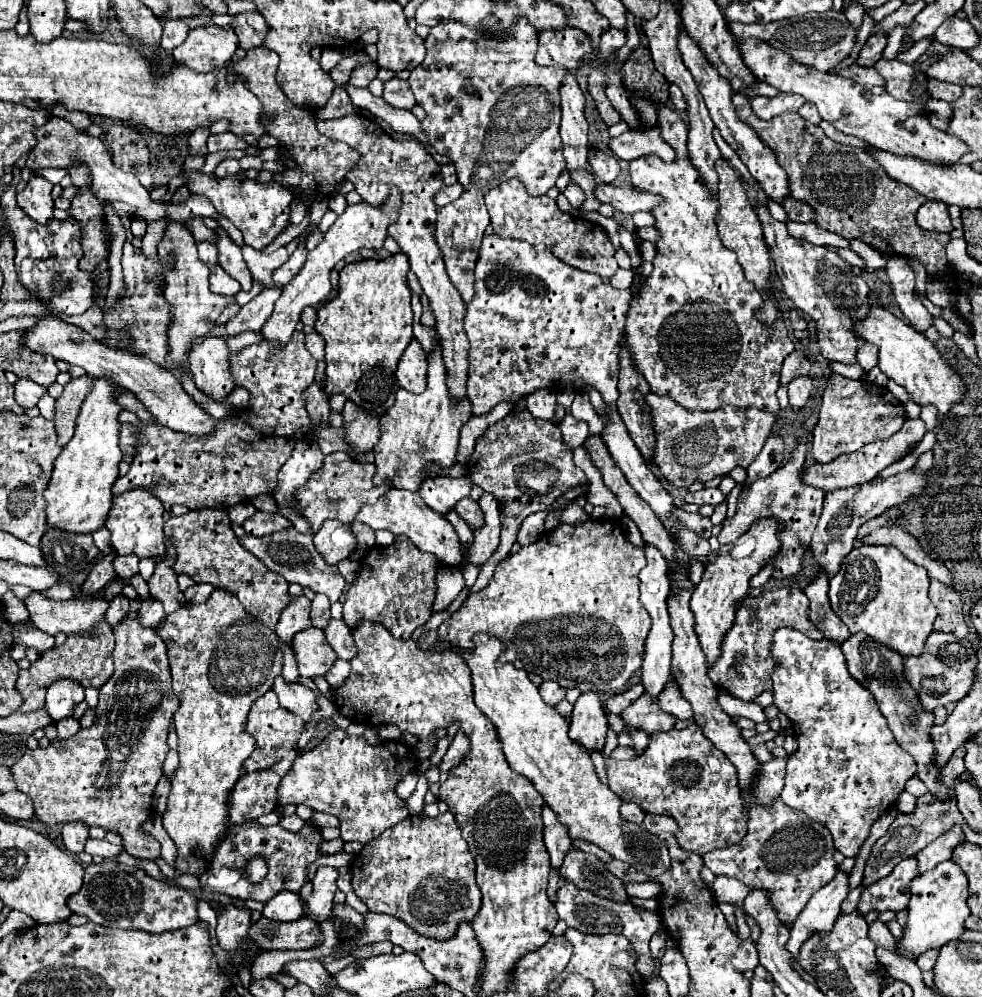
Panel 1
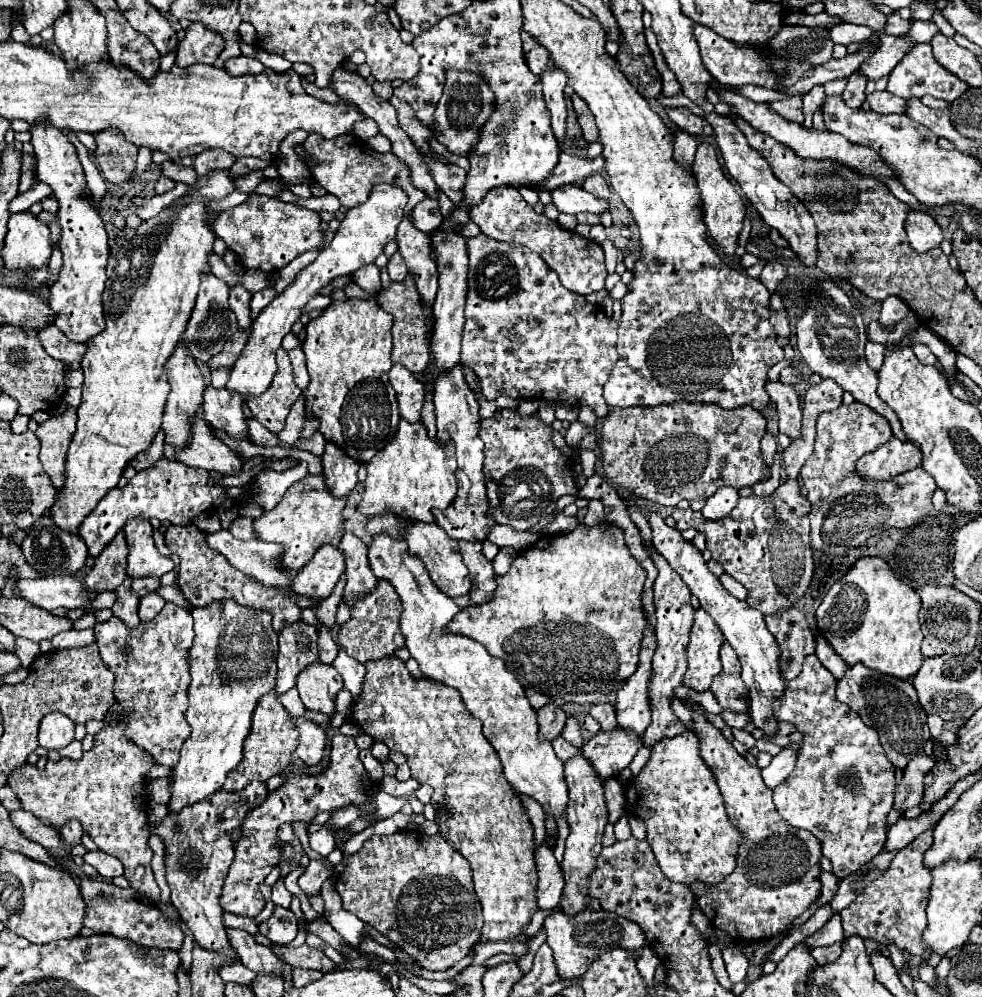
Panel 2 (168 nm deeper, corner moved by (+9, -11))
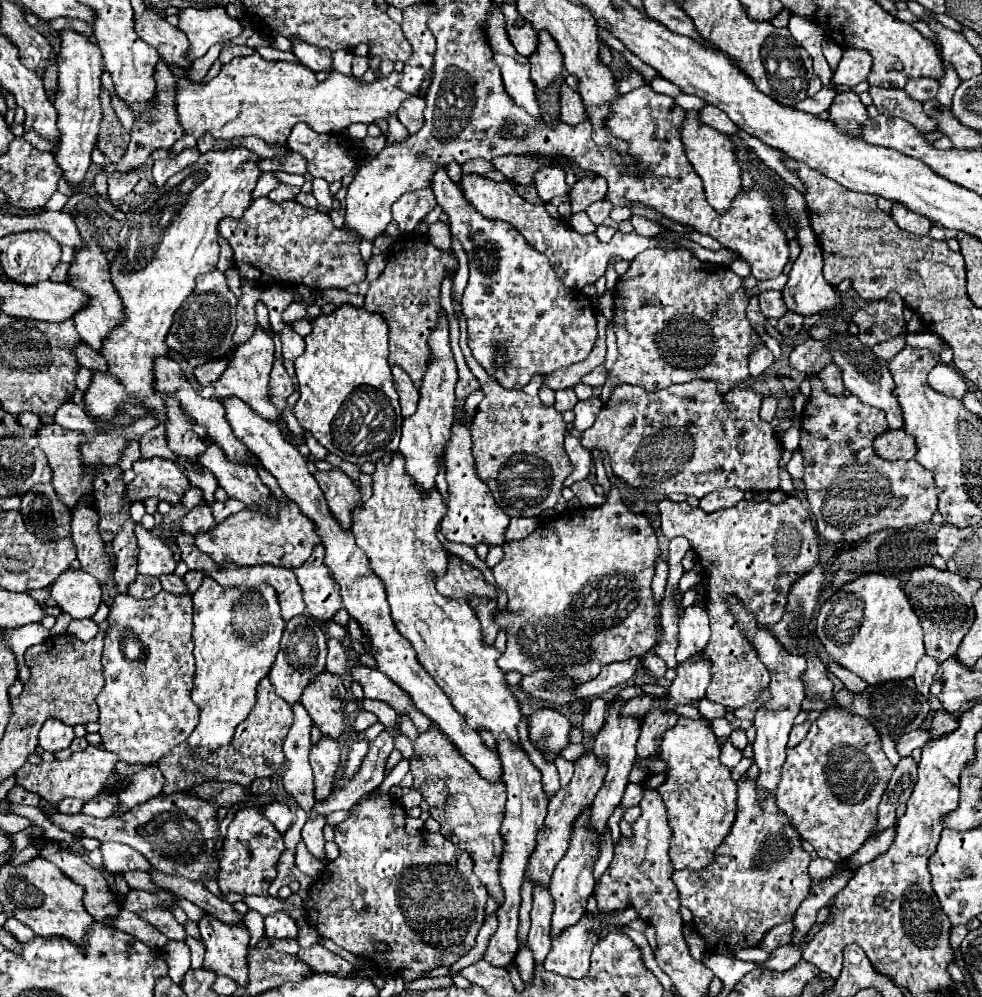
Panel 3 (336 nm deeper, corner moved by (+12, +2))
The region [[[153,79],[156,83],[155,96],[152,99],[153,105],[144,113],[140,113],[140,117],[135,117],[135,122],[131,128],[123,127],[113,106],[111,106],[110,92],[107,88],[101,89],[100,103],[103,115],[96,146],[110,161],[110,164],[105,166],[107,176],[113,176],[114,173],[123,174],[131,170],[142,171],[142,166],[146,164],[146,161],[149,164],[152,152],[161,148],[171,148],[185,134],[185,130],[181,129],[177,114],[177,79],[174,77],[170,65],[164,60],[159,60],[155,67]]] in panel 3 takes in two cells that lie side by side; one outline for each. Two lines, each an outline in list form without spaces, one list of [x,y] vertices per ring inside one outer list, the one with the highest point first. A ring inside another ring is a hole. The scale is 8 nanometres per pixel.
[[[159,60],[155,67],[153,79],[156,83],[155,96],[152,99],[153,105],[144,113],[140,113],[140,117],[135,117],[134,124],[128,128],[130,140],[124,151],[124,157],[120,158],[119,162],[105,166],[107,176],[113,176],[114,173],[123,174],[131,170],[142,171],[142,166],[146,164],[146,161],[149,164],[152,152],[161,148],[171,148],[185,134],[185,130],[181,129],[177,114],[177,79],[174,77],[170,65],[164,60]]]
[[[107,88],[101,89],[100,103],[103,115],[97,134],[96,146],[110,163],[114,164],[124,157],[124,151],[130,140],[130,133],[128,128],[123,127],[118,115],[115,114],[113,106],[111,106],[111,94]]]

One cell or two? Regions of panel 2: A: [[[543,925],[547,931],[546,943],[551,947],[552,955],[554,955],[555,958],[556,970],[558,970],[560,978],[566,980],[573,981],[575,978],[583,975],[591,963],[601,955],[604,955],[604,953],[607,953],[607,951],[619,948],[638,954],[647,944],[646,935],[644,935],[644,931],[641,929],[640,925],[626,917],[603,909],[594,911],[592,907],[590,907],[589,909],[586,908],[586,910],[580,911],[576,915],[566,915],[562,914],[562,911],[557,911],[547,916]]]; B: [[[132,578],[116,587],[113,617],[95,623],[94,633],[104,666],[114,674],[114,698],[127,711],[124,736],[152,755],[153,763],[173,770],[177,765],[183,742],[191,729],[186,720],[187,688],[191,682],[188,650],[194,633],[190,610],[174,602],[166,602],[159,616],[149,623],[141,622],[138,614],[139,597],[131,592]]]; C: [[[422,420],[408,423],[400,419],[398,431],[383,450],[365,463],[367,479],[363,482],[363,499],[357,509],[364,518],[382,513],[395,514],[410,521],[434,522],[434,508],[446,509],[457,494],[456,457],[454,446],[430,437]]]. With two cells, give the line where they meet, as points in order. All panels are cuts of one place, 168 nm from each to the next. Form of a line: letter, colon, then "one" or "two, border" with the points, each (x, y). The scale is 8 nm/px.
A: one
B: two, border (113, 616), (118, 616), (128, 627), (134, 627), (141, 622)
C: one

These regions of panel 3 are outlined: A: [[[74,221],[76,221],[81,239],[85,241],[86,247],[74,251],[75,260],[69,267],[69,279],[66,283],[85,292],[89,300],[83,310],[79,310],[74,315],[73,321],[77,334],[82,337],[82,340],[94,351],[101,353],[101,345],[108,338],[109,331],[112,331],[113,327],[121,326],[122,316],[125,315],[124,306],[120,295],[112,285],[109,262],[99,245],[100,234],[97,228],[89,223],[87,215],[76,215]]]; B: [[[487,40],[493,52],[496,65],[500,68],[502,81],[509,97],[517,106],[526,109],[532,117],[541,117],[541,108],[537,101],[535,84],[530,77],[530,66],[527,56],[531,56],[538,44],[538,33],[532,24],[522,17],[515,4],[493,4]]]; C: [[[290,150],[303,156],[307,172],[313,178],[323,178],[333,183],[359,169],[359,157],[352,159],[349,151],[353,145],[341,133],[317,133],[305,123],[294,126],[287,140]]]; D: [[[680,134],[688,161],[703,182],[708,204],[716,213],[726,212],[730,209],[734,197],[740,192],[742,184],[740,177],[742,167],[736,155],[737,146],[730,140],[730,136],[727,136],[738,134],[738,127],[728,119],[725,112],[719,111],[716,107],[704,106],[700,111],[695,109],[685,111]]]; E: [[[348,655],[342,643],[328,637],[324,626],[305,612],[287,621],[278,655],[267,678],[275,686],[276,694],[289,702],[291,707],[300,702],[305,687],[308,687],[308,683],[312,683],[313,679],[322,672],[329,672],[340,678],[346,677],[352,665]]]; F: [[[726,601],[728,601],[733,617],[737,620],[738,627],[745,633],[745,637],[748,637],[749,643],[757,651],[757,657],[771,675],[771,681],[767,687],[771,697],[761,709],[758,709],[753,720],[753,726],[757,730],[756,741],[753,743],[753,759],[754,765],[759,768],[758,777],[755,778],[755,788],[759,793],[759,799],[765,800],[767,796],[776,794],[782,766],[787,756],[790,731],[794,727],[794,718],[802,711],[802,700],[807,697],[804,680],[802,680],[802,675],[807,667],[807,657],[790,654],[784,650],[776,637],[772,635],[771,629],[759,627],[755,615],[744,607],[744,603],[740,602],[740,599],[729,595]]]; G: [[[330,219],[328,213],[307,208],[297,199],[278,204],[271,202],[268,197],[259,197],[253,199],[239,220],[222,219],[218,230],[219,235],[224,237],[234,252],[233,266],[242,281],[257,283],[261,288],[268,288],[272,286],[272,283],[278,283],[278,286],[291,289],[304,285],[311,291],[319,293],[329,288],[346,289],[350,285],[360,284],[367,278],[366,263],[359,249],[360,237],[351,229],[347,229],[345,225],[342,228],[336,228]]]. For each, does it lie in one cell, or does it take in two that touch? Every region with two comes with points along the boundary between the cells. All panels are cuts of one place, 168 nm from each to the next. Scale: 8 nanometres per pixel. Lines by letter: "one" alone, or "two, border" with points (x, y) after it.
A: one
B: two, border (501, 5), (500, 11), (503, 15), (507, 38), (526, 57)
C: one
D: two, border (699, 111), (699, 117), (703, 121), (726, 135)
E: two, border (328, 637), (326, 639), (325, 671)
F: one
G: one

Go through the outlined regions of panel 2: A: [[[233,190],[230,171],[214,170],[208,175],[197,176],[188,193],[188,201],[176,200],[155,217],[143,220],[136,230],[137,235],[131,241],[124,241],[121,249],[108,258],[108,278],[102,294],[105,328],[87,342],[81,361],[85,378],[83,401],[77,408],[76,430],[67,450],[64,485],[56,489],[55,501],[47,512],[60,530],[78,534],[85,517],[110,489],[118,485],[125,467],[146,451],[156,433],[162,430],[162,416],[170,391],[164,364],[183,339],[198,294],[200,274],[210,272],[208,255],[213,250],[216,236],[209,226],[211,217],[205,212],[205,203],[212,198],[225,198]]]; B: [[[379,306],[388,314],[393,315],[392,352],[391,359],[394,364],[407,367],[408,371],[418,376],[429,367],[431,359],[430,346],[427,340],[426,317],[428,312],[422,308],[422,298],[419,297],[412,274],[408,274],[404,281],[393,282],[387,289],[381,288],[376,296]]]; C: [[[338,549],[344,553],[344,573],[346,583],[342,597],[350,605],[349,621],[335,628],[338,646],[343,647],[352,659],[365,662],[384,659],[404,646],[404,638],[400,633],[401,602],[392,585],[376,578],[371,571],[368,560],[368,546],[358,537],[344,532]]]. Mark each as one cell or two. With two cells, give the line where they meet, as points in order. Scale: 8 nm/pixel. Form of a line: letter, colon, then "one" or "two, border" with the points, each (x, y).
A: one
B: one
C: two, border (378, 578), (374, 588), (367, 591), (350, 606)

